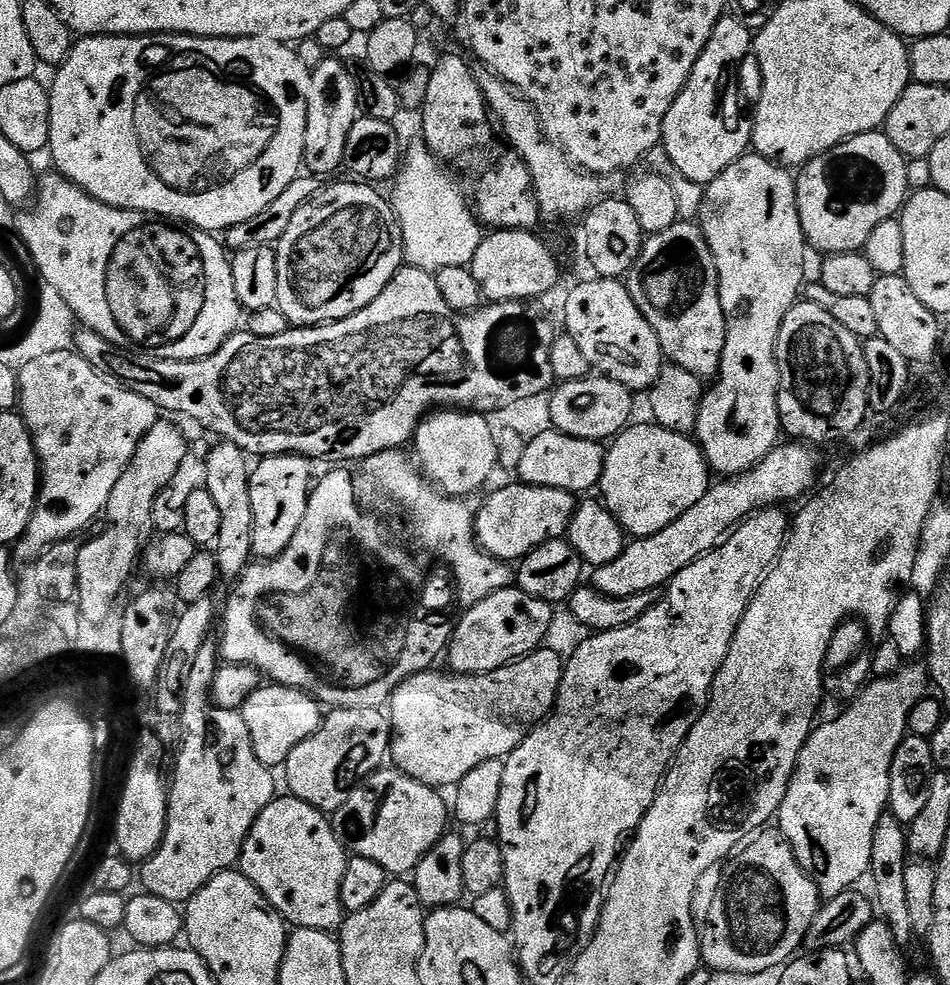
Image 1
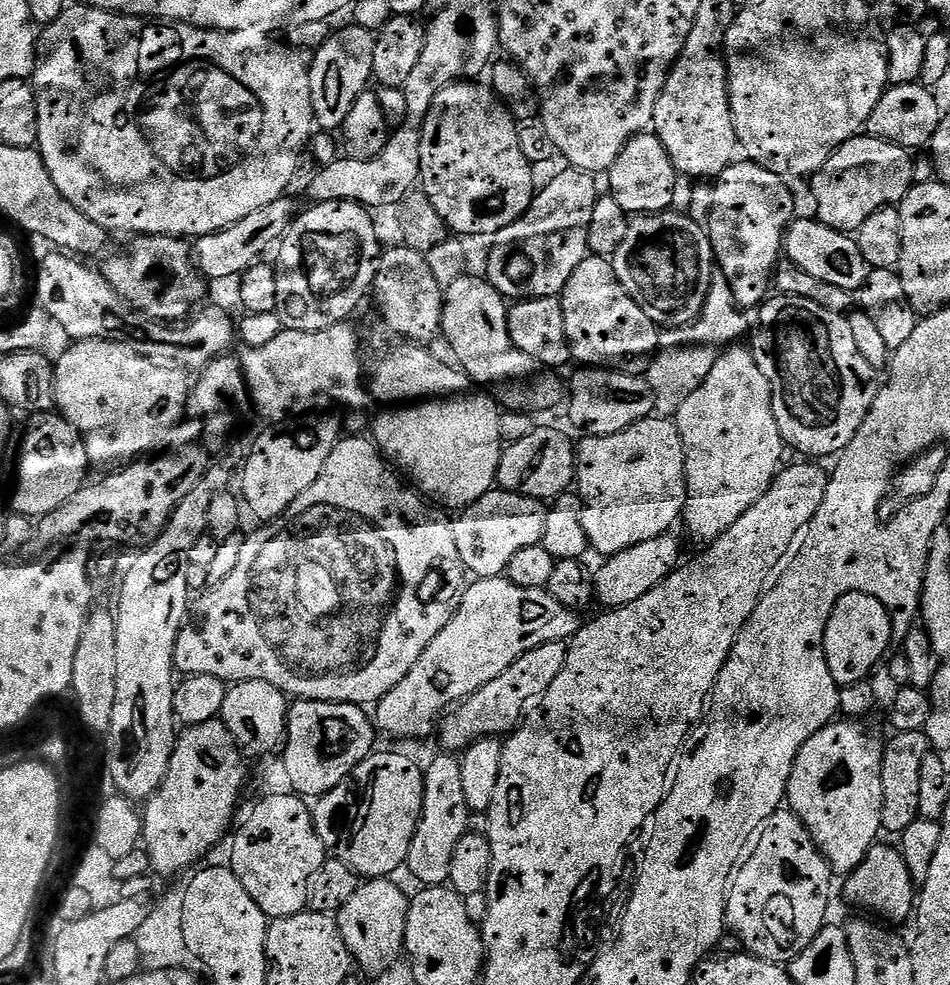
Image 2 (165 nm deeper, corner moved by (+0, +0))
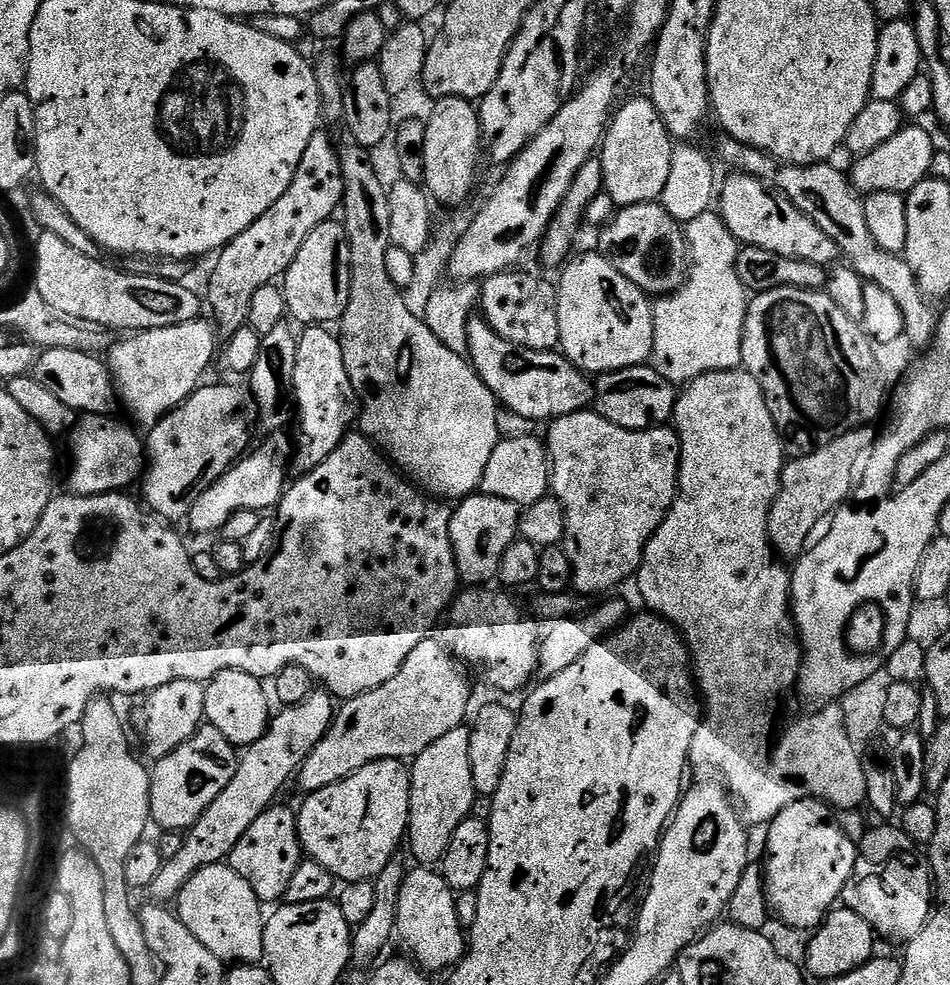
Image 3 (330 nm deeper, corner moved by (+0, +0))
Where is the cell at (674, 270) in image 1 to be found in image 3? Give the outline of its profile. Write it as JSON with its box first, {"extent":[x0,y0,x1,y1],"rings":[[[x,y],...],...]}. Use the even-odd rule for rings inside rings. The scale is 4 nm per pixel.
{"extent":[599,202,689,297],"rings":[[[659,202],[619,209],[603,231],[599,251],[649,297],[664,297],[683,286],[689,271],[689,242],[685,229],[666,214]]]}

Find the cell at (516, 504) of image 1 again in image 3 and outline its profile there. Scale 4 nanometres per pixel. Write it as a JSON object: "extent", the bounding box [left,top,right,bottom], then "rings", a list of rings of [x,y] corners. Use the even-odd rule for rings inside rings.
{"extent":[450,494,521,586],"rings":[[[473,494],[465,496],[457,503],[452,512],[452,521],[450,522],[450,538],[452,539],[452,549],[454,550],[454,558],[456,559],[456,568],[460,572],[460,579],[468,586],[484,586],[487,580],[495,581],[500,575],[500,563],[502,562],[502,554],[506,554],[506,550],[518,538],[520,530],[520,514],[521,505],[503,500],[502,498],[494,498],[483,494]]]}

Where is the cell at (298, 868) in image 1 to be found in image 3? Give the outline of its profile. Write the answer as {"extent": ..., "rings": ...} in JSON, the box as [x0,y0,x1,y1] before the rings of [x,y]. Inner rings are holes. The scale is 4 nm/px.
{"extent":[227,806,302,905],"rings":[[[273,806],[263,812],[242,834],[242,839],[238,846],[227,858],[227,865],[233,868],[246,882],[250,882],[250,890],[260,899],[261,905],[275,905],[283,901],[286,894],[286,886],[290,886],[290,878],[294,878],[294,870],[298,870],[302,859],[302,849],[300,847],[300,831],[296,825],[297,813],[288,808]]]}

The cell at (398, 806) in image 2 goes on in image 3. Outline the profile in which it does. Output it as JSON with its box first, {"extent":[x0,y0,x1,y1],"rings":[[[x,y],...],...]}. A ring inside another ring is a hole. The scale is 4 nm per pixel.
{"extent":[296,760,411,882],"rings":[[[375,760],[334,786],[307,793],[296,818],[300,847],[307,859],[322,862],[340,882],[375,881],[382,866],[401,851],[400,843],[408,835],[411,781],[405,761]]]}

